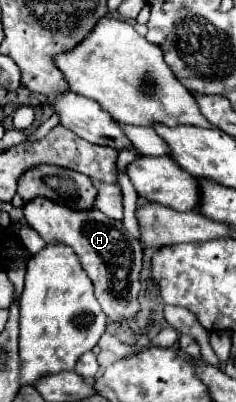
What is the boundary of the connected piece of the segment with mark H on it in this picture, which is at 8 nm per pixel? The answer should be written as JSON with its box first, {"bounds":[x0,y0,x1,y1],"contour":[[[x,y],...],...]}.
{"bounds":[23,199,143,321],"contour":[[[35,199],[33,203],[27,203],[23,211],[29,227],[33,227],[45,243],[63,243],[75,251],[81,267],[93,281],[95,297],[109,321],[127,321],[139,313],[143,249],[139,241],[127,233],[121,221],[103,215],[99,209],[73,211],[49,199]]]}

